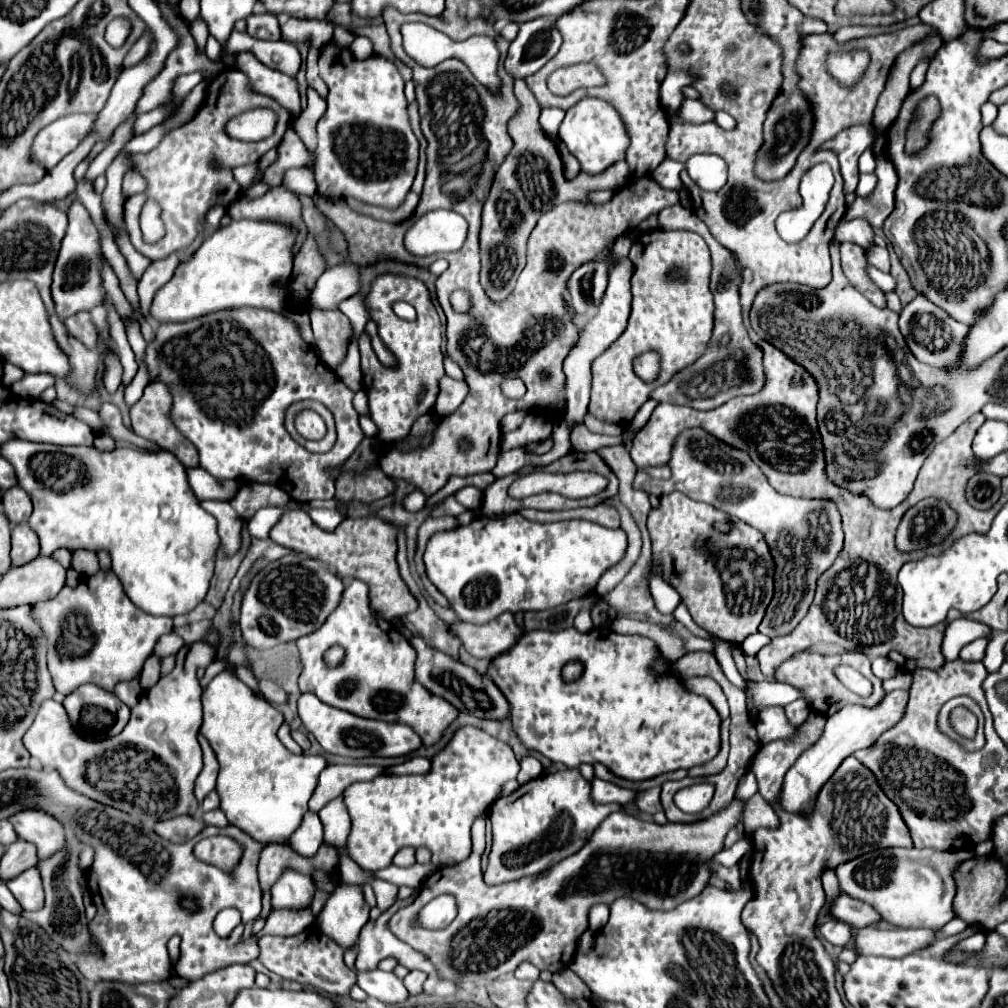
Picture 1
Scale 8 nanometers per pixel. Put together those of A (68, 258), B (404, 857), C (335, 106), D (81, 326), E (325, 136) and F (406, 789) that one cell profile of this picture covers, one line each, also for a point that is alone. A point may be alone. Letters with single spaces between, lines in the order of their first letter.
A
B
C E
D
F

